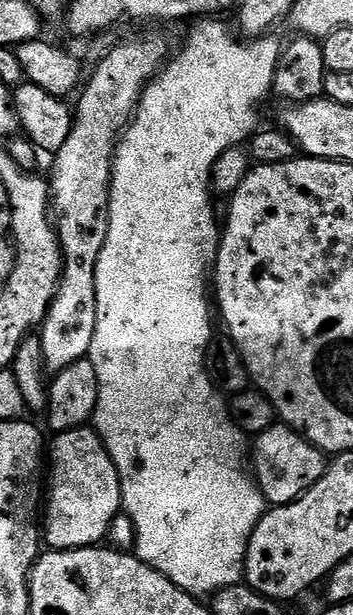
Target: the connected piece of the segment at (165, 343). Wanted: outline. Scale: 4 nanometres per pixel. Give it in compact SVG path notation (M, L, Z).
M200 20L193 26L196 27L188 38L188 46L182 47L180 55L177 58L175 55L167 63L166 68L161 69L145 86L140 96L140 103L136 106L136 113L116 144L116 153L112 160L112 195L108 209L108 235L96 265L96 299L98 300L96 331L88 349L87 361L94 364L100 381L100 402L96 405L94 426L117 466L121 482L122 510L131 518L136 533L134 547L136 557L141 558L150 568L162 572L162 576L169 578L175 586L182 588L188 594L211 596L217 590L241 585L248 541L258 520L262 520L266 509L264 494L246 465L245 435L232 419L229 403L217 390L206 369L208 345L214 337L214 331L212 331L214 310L210 305L210 267L213 265L218 249L218 222L216 226L215 220L212 219L213 195L210 193L212 169L218 156L222 156L224 150L230 146L247 143L256 134L260 105L263 104L267 94L273 93L272 81L278 68L282 42L272 38L273 36L241 40L235 33L232 35L220 23L220 20Z

